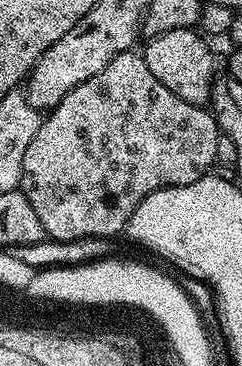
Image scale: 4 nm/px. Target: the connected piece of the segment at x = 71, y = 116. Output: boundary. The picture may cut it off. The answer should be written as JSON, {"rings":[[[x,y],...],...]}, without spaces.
{"rings":[[[130,49],[119,53],[111,61],[107,61],[107,65],[103,65],[103,69],[99,69],[99,73],[95,73],[95,77],[87,77],[87,81],[83,81],[83,85],[75,85],[75,89],[71,89],[67,93],[67,97],[63,97],[63,101],[59,101],[59,105],[52,108],[42,118],[39,133],[35,133],[31,145],[27,145],[27,153],[23,157],[23,173],[19,190],[25,194],[27,201],[31,201],[36,215],[39,216],[39,225],[43,225],[49,239],[57,239],[62,243],[87,237],[110,237],[109,235],[117,235],[120,231],[122,234],[128,228],[131,213],[135,213],[137,206],[151,193],[164,187],[191,185],[195,181],[199,181],[199,177],[208,175],[214,170],[217,163],[219,128],[212,110],[208,106],[191,105],[187,101],[183,101],[183,97],[175,97],[175,93],[171,93],[171,89],[167,89],[167,85],[163,85],[163,81],[159,81],[159,77],[155,77],[155,73],[151,73],[151,69],[147,69],[144,54],[137,52],[136,55],[135,52],[136,50]]]}

